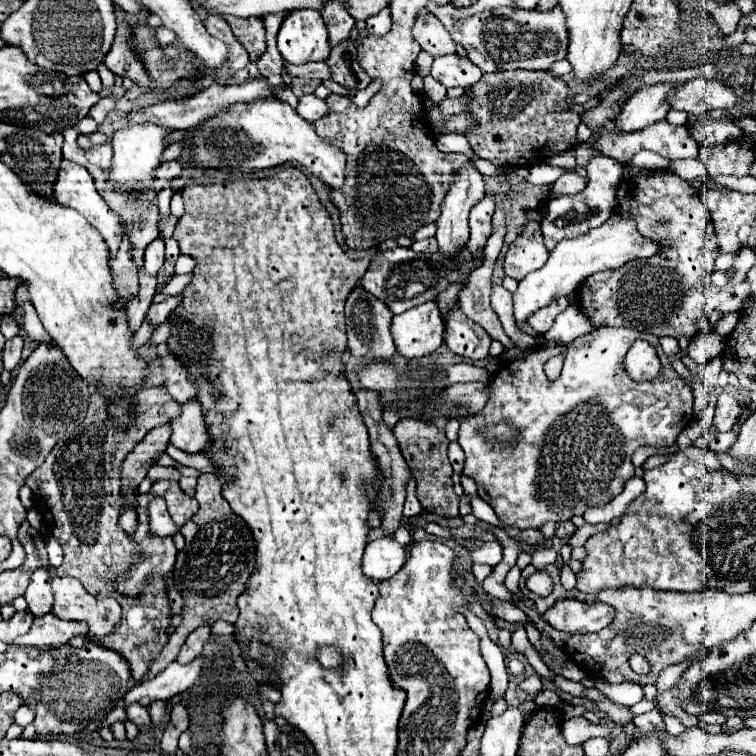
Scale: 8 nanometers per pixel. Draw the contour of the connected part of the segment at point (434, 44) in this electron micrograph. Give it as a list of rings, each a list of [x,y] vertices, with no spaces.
[[[422,9],[414,21],[412,27],[414,39],[420,43],[422,51],[440,57],[440,55],[450,55],[456,53],[456,45],[450,37],[450,33],[444,29],[444,25],[426,9]]]

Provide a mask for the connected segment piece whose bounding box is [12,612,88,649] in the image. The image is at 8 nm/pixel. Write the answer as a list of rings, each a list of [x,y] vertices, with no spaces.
[[[50,612],[42,617],[35,617],[32,626],[26,635],[14,639],[14,645],[20,647],[62,647],[68,645],[72,637],[84,637],[88,639],[88,626],[84,622],[66,621],[54,617]]]

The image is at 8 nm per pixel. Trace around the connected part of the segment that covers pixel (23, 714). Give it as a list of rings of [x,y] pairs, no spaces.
[[[22,705],[22,707],[18,709],[18,713],[16,713],[16,723],[22,725],[22,727],[26,727],[26,725],[30,725],[32,721],[34,721],[34,709],[32,709],[32,707],[28,709],[28,705]]]

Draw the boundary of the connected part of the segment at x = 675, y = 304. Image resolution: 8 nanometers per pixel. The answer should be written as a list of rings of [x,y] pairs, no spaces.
[[[672,171],[638,175],[620,183],[620,213],[632,217],[644,237],[652,237],[670,249],[662,249],[646,261],[632,261],[622,269],[596,273],[584,281],[576,301],[582,311],[590,315],[594,327],[624,325],[638,331],[648,329],[656,337],[686,335],[692,339],[700,331],[714,329],[724,313],[742,309],[742,303],[750,293],[746,281],[732,291],[718,291],[712,281],[702,281],[712,275],[718,247],[708,209],[698,197],[700,193]]]

